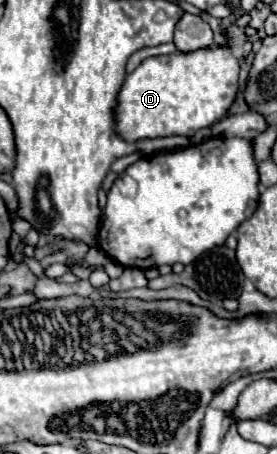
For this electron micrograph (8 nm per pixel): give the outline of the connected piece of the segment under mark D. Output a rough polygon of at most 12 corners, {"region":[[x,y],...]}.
{"region":[[229,46],[153,56],[115,110],[127,140],[193,136],[239,90]]}

